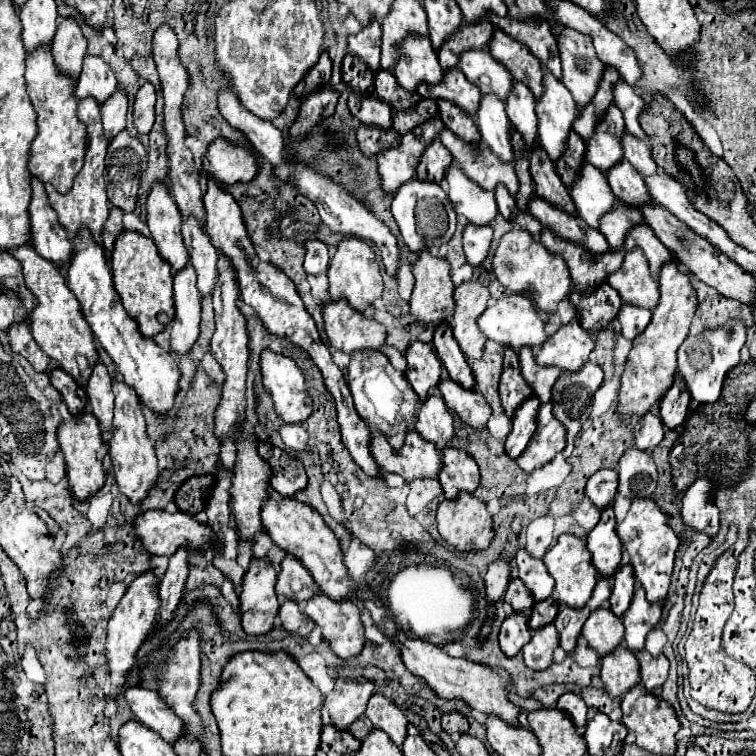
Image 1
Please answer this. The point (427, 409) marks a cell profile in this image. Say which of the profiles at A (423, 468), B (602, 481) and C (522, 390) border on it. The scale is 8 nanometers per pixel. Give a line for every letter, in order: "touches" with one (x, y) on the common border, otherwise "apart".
A: touches (424, 438)
B: apart
C: apart

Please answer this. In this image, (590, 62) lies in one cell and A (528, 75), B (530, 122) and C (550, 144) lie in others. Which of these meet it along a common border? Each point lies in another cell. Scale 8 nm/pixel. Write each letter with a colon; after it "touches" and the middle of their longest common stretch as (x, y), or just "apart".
A: apart
B: apart
C: touches (570, 94)

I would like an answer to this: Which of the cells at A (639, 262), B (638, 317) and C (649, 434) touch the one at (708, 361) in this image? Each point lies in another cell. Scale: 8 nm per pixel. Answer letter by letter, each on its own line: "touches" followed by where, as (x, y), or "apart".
A: apart
B: apart
C: apart

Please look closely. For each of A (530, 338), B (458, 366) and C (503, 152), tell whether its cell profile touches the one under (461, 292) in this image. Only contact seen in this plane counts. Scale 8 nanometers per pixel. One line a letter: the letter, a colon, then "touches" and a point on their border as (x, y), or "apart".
A: touches (478, 325)
B: touches (457, 341)
C: apart

